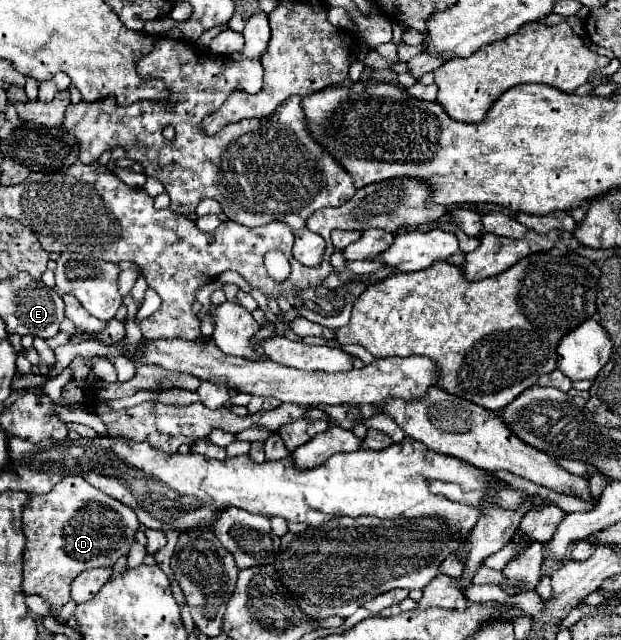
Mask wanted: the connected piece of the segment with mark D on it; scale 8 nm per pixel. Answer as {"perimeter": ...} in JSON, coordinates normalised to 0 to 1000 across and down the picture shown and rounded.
{"perimeter":[[[101,745],[85,767],[72,773],[50,777],[47,789],[37,798],[37,820],[40,820],[40,880],[37,880],[37,923],[43,930],[66,930],[85,945],[85,961],[111,939],[111,911],[134,895],[137,889],[150,886],[179,886],[192,870],[205,870],[211,852],[217,848],[217,833],[224,830],[224,811],[211,792],[195,789],[195,783],[156,767],[147,755],[130,745]]]}

